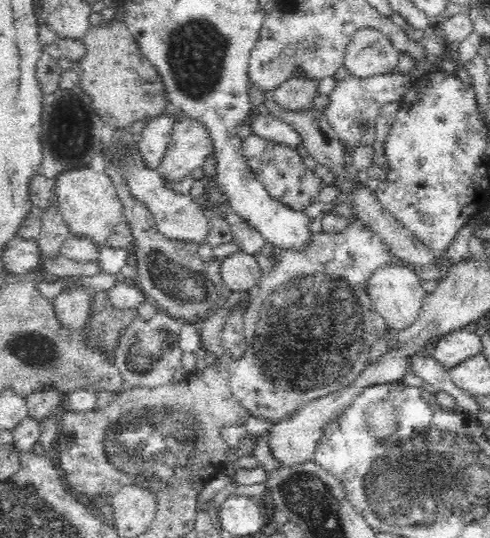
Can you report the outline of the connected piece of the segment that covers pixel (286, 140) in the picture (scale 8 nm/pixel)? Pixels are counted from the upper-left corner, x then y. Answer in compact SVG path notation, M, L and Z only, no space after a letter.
M257 113L250 121L250 130L274 143L300 150L304 147L302 134L292 124L276 116L264 116Z

